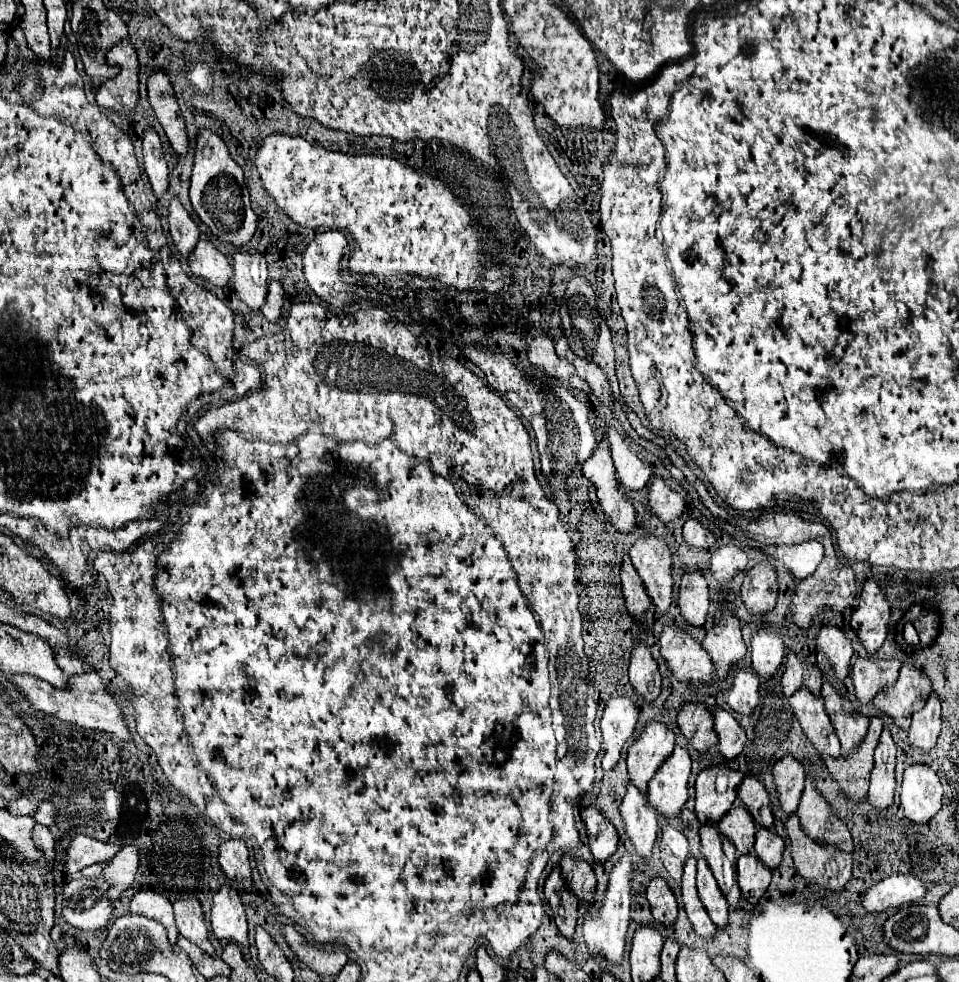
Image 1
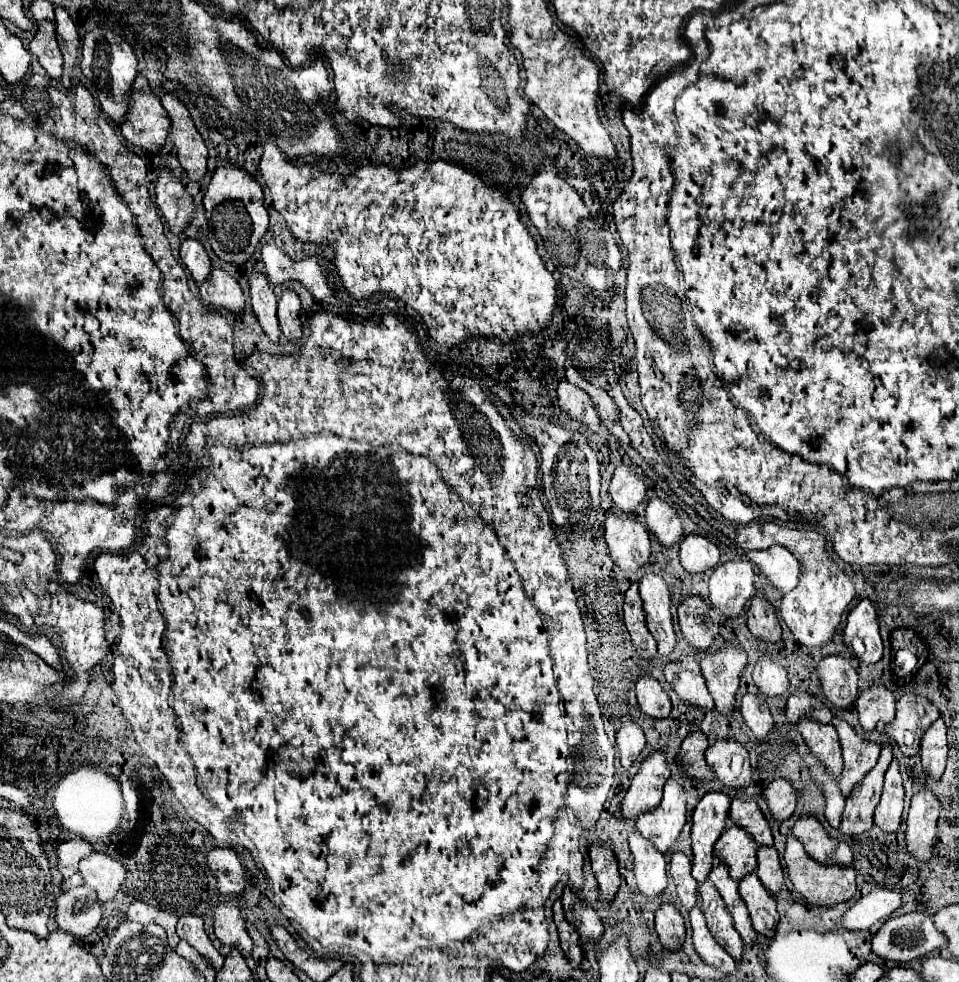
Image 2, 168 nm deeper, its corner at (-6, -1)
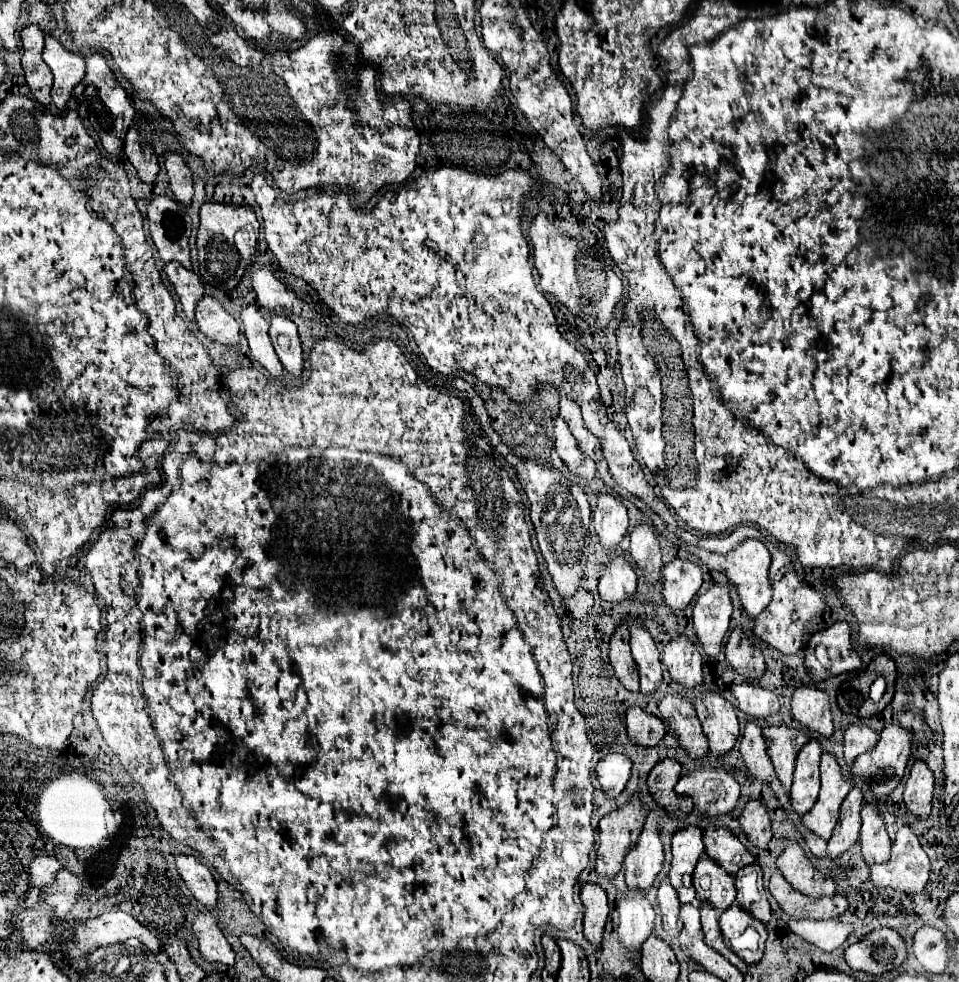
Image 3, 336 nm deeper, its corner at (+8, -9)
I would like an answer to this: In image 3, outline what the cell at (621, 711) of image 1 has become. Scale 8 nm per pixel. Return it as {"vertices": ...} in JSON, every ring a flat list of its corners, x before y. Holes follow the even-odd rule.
{"vertices":[[606,754,598,764,596,764,596,778,602,786,602,790,610,798,618,798,620,792,626,788,626,782,630,778,630,768,632,762,624,754]]}

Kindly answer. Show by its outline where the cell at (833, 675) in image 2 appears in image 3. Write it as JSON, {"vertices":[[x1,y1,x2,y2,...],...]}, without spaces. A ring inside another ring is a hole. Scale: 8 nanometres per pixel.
{"vertices":[[798,688,792,696,792,716,812,732,830,738,834,732,828,694,818,688]]}

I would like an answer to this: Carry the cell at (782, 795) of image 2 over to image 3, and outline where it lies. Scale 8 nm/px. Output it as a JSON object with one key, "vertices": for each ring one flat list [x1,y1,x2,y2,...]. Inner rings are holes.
{"vertices":[[750,800,746,804,746,808,742,810,740,818,740,828,744,830,746,838,758,848,758,850,766,850,770,838,772,838,772,830,770,830,770,816,766,812,766,806,760,800]]}

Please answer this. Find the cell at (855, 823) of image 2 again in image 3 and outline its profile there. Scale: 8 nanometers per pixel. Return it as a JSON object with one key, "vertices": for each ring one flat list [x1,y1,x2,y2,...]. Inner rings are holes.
{"vertices":[[852,788,840,808,840,820,828,840,828,858,836,860,850,846,858,842,860,834,860,810,862,810,862,792,860,788]]}

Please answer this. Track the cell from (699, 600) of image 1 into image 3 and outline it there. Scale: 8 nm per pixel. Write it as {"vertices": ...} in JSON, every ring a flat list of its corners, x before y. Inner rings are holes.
{"vertices":[[676,636,670,644,666,644,662,664,674,682,680,682,686,688,694,688,704,682,700,658,702,656,698,648,686,636]]}

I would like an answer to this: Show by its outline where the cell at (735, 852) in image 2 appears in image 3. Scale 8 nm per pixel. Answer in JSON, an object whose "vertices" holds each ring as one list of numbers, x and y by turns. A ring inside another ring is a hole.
{"vertices":[[702,856,692,874,692,886,696,890,696,900,700,904,708,902,716,910,726,910,736,902,734,876,722,870,708,856]]}

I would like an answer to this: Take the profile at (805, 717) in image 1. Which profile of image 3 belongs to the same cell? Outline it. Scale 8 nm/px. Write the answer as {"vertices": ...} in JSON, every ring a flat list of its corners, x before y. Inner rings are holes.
{"vertices":[[810,740,798,754,794,784,792,784,792,808,798,816,804,816,818,798,820,754,822,754,822,748,816,740]]}

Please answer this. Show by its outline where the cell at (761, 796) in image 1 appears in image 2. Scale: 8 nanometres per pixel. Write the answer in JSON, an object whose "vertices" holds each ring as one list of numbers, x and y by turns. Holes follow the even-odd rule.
{"vertices":[[734,798,730,820,748,830,760,846,772,846,772,830,754,798]]}

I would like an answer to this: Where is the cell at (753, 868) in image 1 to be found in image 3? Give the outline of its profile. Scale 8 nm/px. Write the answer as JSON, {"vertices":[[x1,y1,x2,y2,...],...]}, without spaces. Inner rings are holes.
{"vertices":[[732,904,726,912,720,914,720,930,724,936,726,946,730,946,730,942,734,938,738,938,746,928,754,928,760,934,760,950,756,954,752,954,752,962,760,962,762,954,764,954,764,942,766,942,766,926,762,922,758,922,756,918,752,918,748,912,744,912,742,908,738,908,736,904]]}

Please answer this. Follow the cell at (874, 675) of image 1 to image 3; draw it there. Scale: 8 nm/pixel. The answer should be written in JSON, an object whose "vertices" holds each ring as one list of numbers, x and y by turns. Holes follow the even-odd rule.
{"vertices":[[858,724,850,726,844,732,844,762,848,766,852,766,860,754,864,754,876,746,878,738,880,738,880,734,868,726,858,726]]}

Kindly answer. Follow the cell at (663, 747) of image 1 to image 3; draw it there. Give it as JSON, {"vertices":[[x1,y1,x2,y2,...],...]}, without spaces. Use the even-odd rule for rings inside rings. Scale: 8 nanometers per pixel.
{"vertices":[[632,794,626,806,622,806,612,814,606,814,600,820,600,846,596,858,596,874,612,878,622,870,626,850,632,850,638,844,638,834,642,832,642,826,644,826,644,808,640,802,640,794]]}

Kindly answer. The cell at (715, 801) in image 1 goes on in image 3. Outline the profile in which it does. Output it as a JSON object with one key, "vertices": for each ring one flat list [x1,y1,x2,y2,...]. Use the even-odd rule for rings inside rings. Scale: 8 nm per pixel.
{"vertices":[[686,828,684,832,676,832,672,836,672,864,670,864,670,884,678,892,680,904,688,904,694,900,694,886,692,886,692,872,698,858,704,852,702,832,700,828]]}

